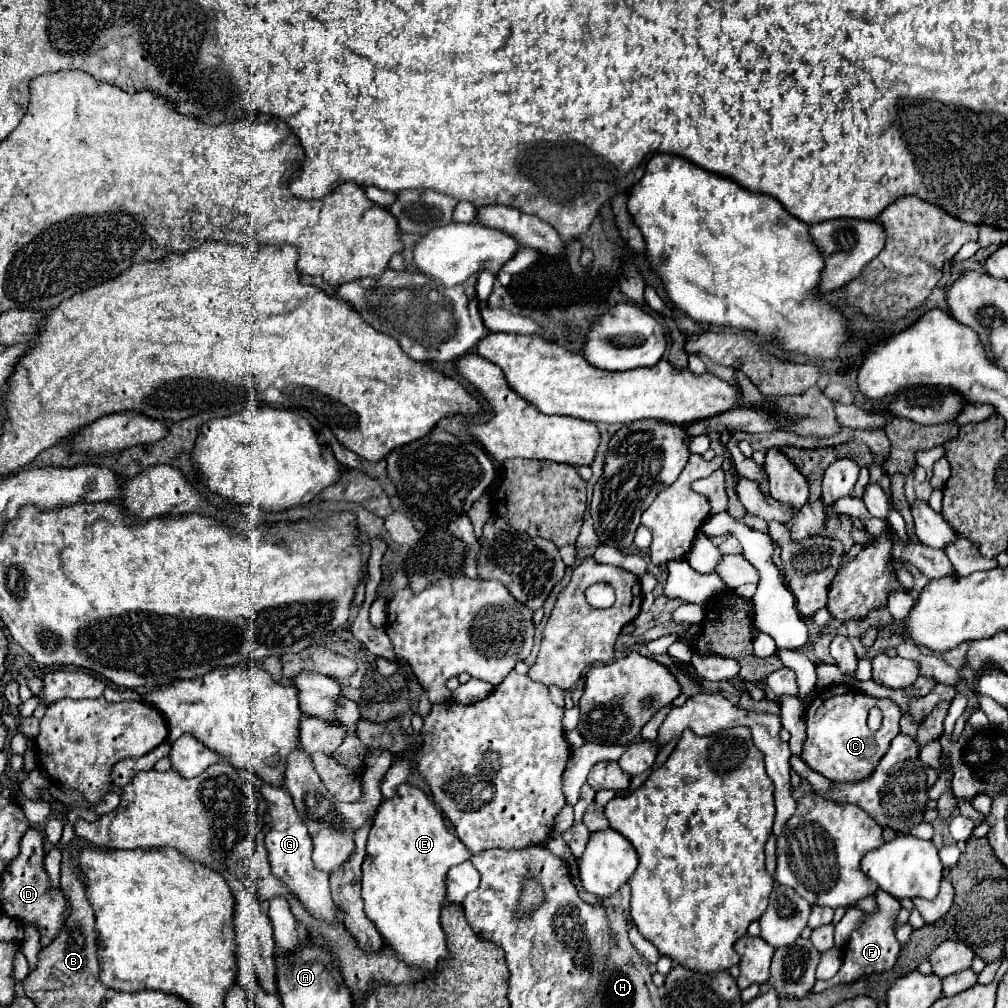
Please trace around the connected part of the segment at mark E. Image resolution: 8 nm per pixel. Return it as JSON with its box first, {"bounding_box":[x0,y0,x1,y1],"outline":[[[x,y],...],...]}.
{"bounding_box":[362,783,470,971],"outline":[[[410,783],[400,785],[396,797],[384,799],[374,815],[374,825],[366,843],[366,857],[362,863],[362,899],[366,903],[366,915],[374,921],[382,939],[398,953],[408,965],[418,965],[422,971],[434,971],[448,957],[446,937],[440,925],[440,911],[446,899],[446,873],[450,867],[470,859],[470,851],[462,841],[446,829],[442,811],[428,795]]]}

